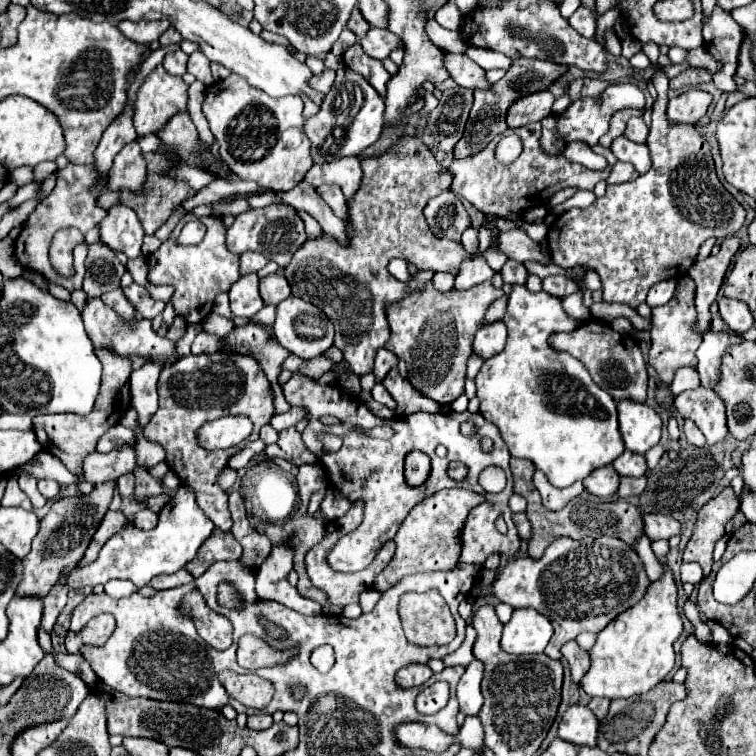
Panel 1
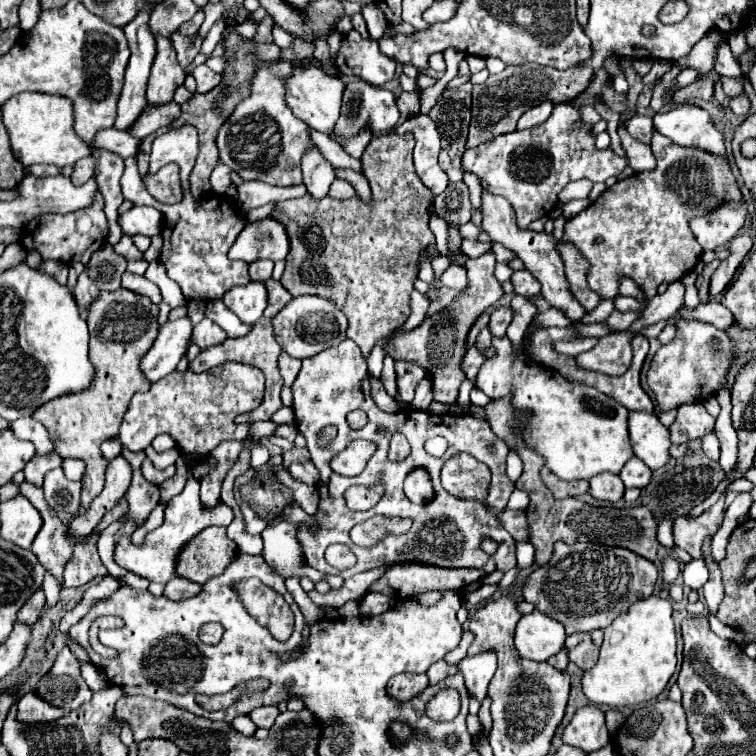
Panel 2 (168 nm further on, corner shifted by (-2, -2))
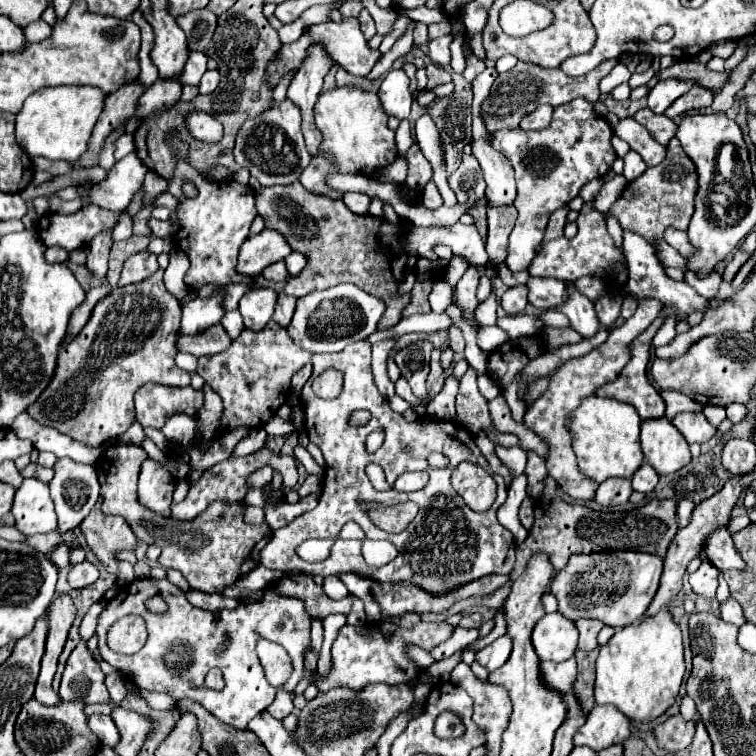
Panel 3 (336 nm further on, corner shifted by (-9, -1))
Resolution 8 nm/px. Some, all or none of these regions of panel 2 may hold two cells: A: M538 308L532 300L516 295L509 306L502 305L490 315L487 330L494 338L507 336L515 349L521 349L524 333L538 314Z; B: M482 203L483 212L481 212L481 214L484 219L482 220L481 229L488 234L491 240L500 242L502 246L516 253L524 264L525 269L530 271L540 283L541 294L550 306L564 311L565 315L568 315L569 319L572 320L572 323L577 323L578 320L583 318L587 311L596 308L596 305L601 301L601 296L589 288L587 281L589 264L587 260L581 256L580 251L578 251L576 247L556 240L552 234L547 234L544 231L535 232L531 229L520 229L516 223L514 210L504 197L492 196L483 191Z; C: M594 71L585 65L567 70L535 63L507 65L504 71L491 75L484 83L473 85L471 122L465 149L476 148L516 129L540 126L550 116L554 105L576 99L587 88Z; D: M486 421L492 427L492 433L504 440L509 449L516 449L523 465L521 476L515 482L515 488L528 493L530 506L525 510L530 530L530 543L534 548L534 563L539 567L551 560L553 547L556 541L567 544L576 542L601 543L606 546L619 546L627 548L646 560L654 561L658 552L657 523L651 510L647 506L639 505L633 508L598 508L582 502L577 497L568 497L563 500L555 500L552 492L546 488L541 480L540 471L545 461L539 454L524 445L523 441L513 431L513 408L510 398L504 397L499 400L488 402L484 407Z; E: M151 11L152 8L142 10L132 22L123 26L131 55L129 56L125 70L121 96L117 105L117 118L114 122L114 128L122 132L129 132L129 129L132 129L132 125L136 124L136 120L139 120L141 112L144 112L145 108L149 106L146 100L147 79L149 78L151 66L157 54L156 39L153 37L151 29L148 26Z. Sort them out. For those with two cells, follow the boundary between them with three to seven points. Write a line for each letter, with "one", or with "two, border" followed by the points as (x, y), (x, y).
A: two, border (508, 306), (511, 308), (512, 317), (506, 328), (506, 335)
B: two, border (558, 240), (557, 250), (562, 258), (567, 286), (586, 311)
C: two, border (554, 104), (549, 99), (545, 99), (530, 107), (517, 120), (517, 128)
D: one
E: one

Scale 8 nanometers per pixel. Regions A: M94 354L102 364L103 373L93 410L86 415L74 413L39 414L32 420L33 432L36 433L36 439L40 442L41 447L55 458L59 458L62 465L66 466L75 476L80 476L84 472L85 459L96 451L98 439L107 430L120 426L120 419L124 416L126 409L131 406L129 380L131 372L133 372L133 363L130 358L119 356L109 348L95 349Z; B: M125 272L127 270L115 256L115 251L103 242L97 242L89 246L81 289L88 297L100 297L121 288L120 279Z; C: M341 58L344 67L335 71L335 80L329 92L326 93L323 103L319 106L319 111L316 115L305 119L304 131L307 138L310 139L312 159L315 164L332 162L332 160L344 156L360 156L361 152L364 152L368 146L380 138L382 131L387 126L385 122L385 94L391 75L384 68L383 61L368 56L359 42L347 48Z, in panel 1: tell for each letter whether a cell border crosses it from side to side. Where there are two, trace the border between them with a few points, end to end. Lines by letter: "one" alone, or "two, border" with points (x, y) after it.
A: one
B: one
C: two, border (344, 66), (359, 73), (384, 97)

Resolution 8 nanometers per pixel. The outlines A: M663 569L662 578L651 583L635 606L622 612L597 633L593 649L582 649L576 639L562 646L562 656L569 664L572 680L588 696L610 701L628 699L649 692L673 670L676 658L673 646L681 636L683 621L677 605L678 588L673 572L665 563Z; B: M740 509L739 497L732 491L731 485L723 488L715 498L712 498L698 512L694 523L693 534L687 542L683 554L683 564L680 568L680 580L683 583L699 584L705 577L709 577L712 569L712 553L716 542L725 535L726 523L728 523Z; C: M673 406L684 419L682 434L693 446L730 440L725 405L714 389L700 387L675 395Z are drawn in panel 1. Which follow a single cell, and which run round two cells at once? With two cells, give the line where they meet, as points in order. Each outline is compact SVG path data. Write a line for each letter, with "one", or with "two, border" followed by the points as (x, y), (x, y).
A: two, border (589, 651), (590, 664), (587, 672), (579, 680), (579, 683)
B: two, border (683, 562), (696, 562), (701, 568), (704, 577)
C: two, border (685, 421), (690, 420), (699, 429), (707, 444)

